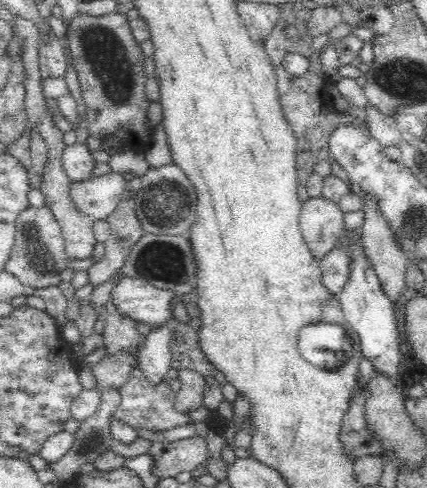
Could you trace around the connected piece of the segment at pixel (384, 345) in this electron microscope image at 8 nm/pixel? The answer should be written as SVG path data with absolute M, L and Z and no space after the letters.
M359 241L352 248L350 256L350 273L347 284L337 294L338 301L342 304L345 318L348 320L350 330L358 335L363 358L371 362L376 373L381 373L389 379L397 376L399 370L400 354L398 349L399 334L393 301L381 291L379 277L373 267L367 263L364 250Z

